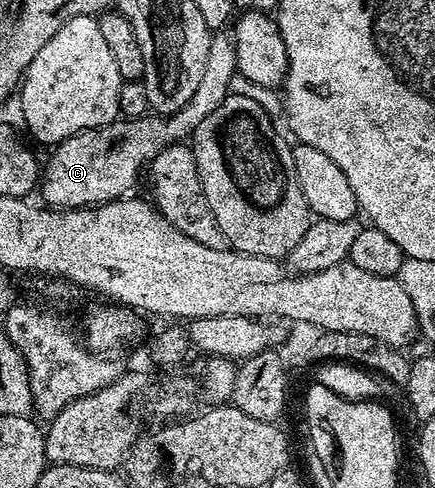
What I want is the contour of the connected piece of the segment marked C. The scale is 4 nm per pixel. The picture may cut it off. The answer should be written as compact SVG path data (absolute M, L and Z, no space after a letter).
M217 32L209 39L207 68L203 68L203 80L195 88L195 96L179 108L179 112L153 118L133 118L130 122L118 120L104 127L105 142L100 133L82 132L70 138L60 139L57 151L49 158L49 167L43 170L45 198L53 208L93 208L103 202L116 202L128 195L137 182L141 169L148 167L153 157L168 146L176 146L192 139L195 128L203 119L211 116L219 104L230 94L233 76L237 74L237 61L232 37Z

